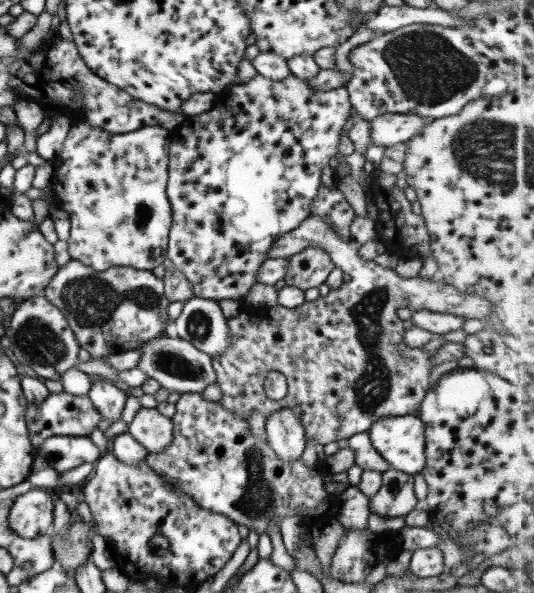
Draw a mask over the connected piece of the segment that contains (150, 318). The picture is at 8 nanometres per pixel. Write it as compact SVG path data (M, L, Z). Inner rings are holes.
M71 259L47 284L45 298L66 317L81 348L95 358L135 351L140 344L162 336L169 323L164 280L147 270L114 267L95 272Z

